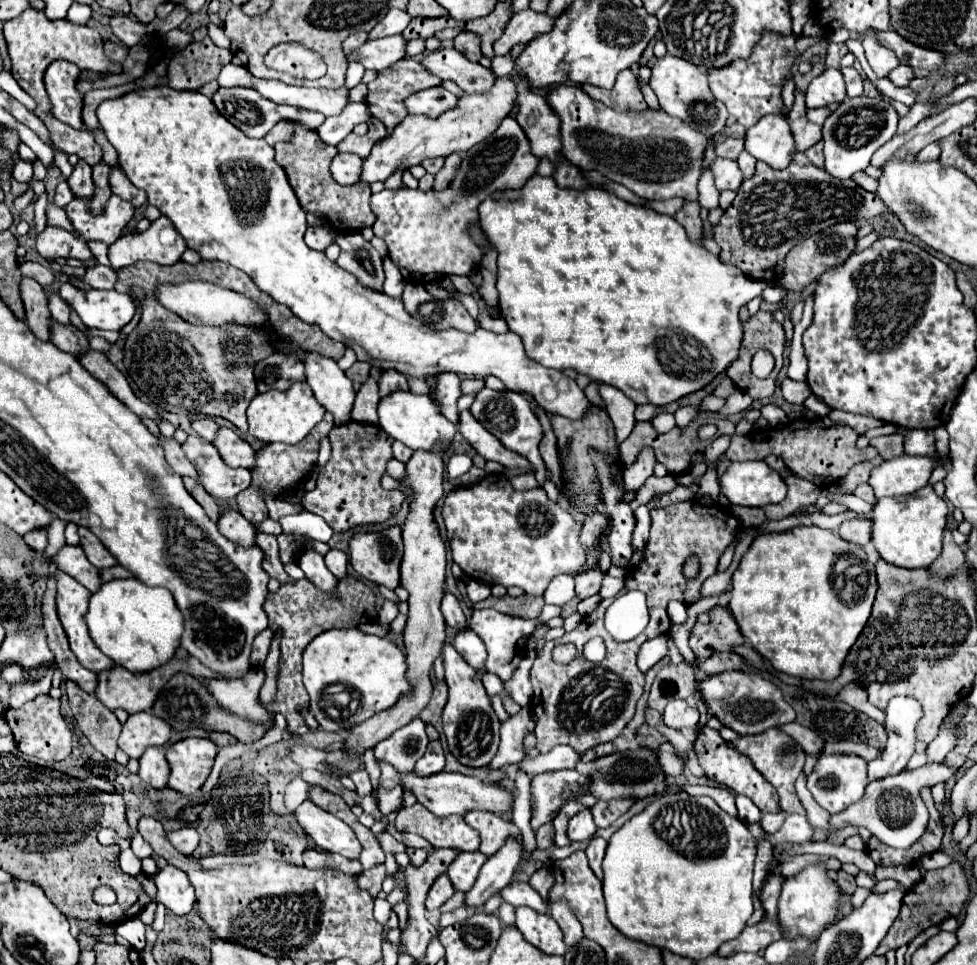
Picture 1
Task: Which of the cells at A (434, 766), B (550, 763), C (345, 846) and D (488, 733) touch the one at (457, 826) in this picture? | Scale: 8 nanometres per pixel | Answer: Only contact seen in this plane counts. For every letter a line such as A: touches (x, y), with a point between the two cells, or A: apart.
A: apart
B: apart
C: apart
D: apart

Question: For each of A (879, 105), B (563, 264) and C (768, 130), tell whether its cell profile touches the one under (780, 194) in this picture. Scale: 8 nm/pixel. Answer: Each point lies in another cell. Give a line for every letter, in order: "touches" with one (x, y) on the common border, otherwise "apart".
A: touches (833, 175)
B: touches (741, 270)
C: touches (777, 169)

